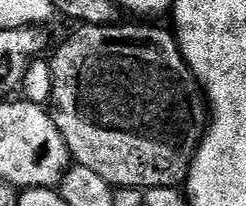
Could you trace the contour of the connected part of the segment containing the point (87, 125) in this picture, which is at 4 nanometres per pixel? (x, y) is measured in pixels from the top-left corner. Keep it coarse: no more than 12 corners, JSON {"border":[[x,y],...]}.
{"border":[[85,24],[50,56],[69,157],[180,188],[210,109],[175,35]]}

